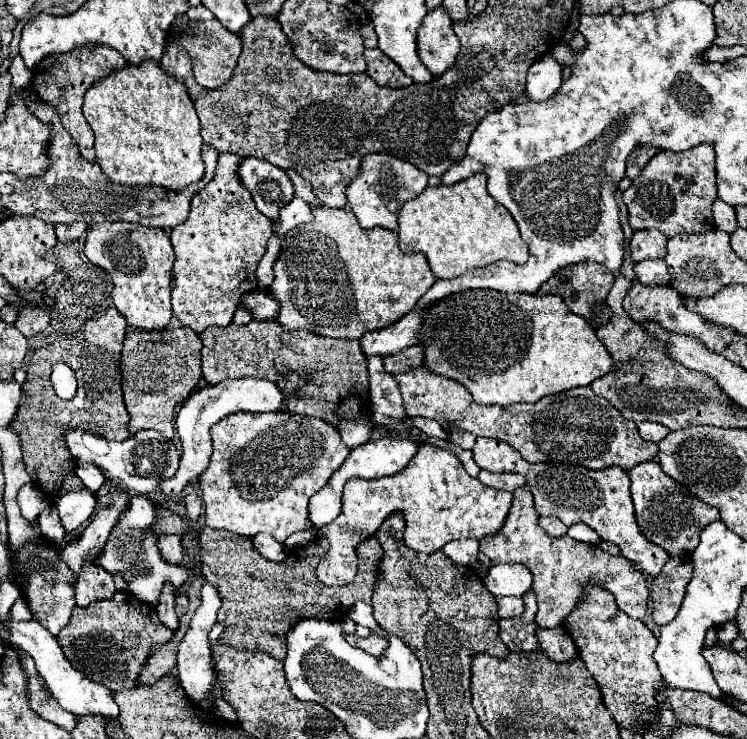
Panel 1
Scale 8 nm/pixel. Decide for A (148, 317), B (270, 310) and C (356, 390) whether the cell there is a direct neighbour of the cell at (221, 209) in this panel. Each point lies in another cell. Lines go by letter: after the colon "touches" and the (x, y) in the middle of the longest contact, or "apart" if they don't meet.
A: touches (171, 273)
B: touches (245, 296)
C: touches (214, 325)

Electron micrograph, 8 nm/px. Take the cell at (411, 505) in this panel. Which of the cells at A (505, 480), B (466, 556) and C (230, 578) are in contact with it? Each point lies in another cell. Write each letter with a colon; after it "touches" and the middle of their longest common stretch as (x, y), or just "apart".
A: touches (492, 487)
B: touches (460, 538)
C: touches (324, 556)

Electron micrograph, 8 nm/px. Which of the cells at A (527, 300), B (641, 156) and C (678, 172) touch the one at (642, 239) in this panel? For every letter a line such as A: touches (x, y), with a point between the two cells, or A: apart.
A: apart
B: apart
C: touches (653, 228)

